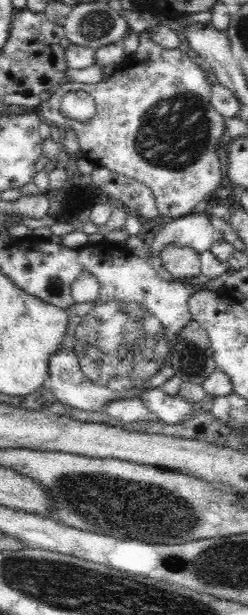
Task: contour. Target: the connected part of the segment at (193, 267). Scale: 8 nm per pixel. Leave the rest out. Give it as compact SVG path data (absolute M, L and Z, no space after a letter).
M169 244L159 252L163 266L171 272L171 276L175 276L175 280L179 278L195 278L201 276L201 254L197 254L193 248L185 248L185 246L175 246Z

